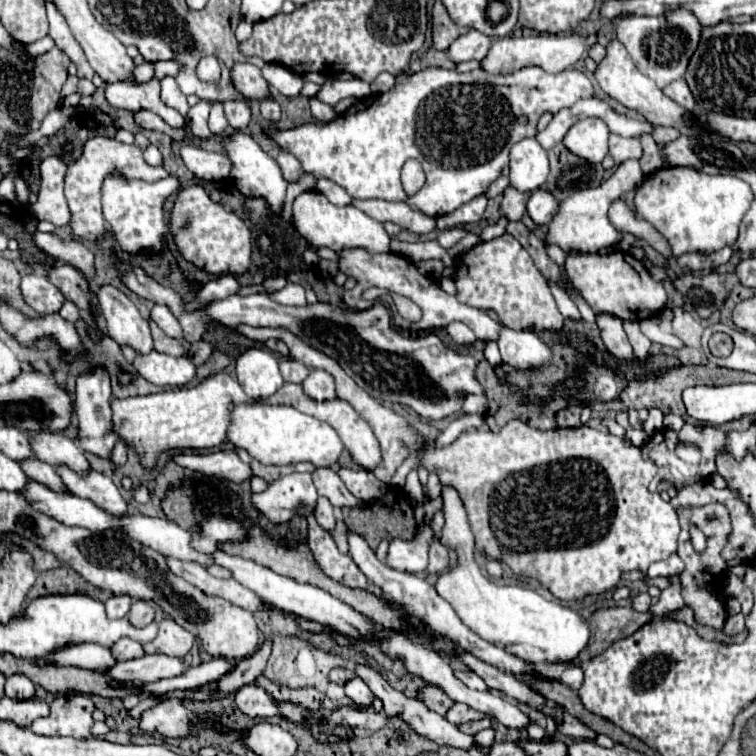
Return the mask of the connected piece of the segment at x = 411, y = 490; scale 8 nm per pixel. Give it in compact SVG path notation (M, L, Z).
M412 470L412 472L408 474L404 490L406 490L408 498L414 498L414 502L424 502L424 500L422 500L422 498L424 498L424 490L422 490L422 486L420 486L420 482L418 482L416 470Z

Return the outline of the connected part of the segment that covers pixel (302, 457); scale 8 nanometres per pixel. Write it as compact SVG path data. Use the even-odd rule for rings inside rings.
M260 402L230 406L230 426L226 440L238 448L244 448L264 466L296 462L312 462L316 468L332 466L338 462L344 450L340 436L328 422L320 422L318 418L302 414L292 406L272 406Z

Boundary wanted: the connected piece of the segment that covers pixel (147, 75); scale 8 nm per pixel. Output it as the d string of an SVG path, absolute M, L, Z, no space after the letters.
M144 62L144 64L140 64L140 66L136 66L132 70L132 78L126 80L126 82L138 86L138 84L144 84L144 82L152 80L152 76L154 76L154 64L152 62Z

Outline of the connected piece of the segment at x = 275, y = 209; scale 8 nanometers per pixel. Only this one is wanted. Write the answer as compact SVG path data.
M234 132L232 136L226 136L226 152L228 158L232 160L234 168L230 178L234 180L236 188L246 196L246 198L264 198L268 202L268 208L272 210L272 214L280 216L282 208L284 208L284 198L286 198L286 188L288 184L284 182L284 176L280 174L280 166L276 166L276 160L270 158L254 140L252 136L244 134L244 132Z

